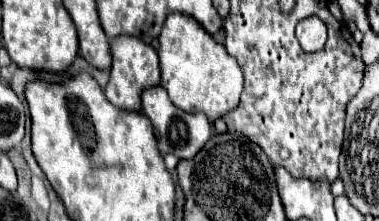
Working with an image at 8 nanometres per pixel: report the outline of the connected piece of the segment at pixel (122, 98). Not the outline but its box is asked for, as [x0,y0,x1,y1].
[105,37,159,111]

